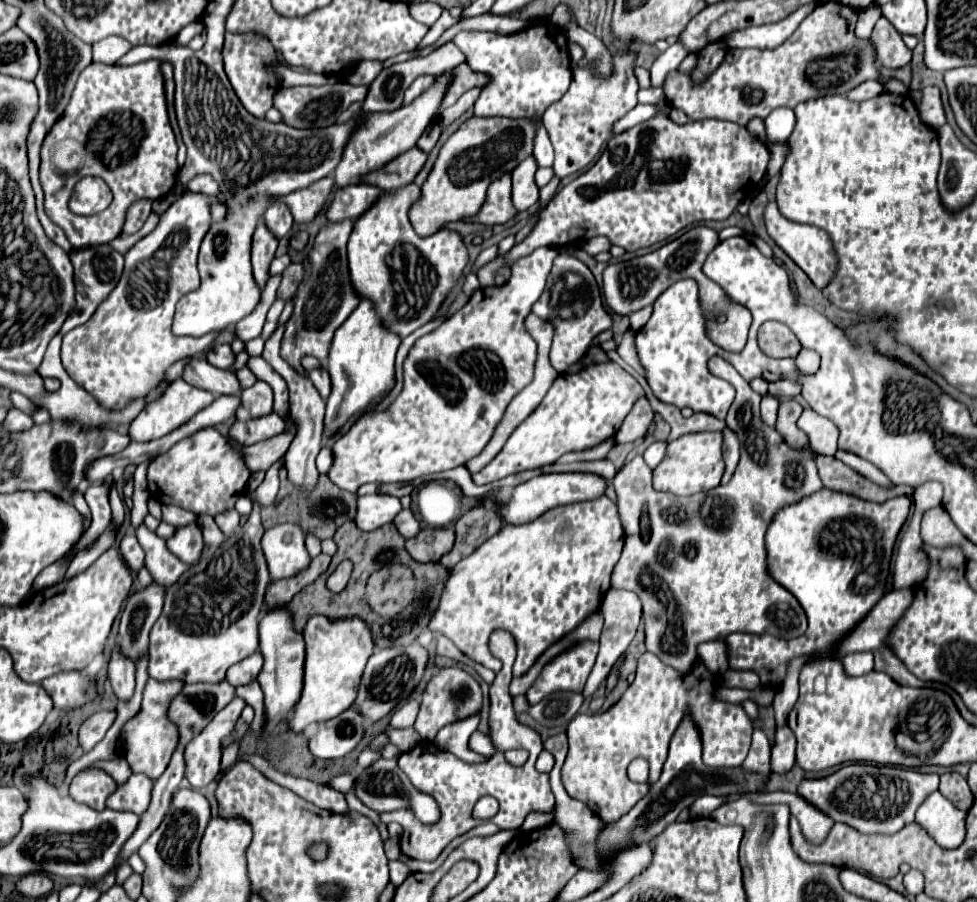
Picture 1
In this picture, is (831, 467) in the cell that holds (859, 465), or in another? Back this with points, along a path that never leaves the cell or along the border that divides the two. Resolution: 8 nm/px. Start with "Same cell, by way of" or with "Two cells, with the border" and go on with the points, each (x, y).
Two cells, with the border (834, 456), (843, 464), (850, 466), (855, 472), (868, 478), (874, 484), (878, 484), (880, 487), (893, 489), (894, 485)

